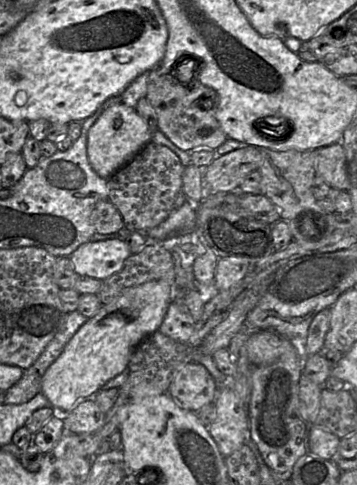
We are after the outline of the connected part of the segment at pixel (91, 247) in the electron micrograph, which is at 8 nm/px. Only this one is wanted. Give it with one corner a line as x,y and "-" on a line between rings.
114,238
83,243
69,258
78,275
102,281
118,272
131,255
127,242

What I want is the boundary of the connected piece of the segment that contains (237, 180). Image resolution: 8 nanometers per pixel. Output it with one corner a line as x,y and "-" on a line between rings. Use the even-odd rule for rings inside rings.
246,146
224,155
217,155
207,166
205,182
207,195
217,192
238,191
243,179
262,164
262,150

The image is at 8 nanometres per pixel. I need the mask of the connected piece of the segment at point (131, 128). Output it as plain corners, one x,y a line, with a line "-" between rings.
125,104
109,107
88,131
87,156
93,170
109,179
117,170
133,159
151,141
151,130
135,108

